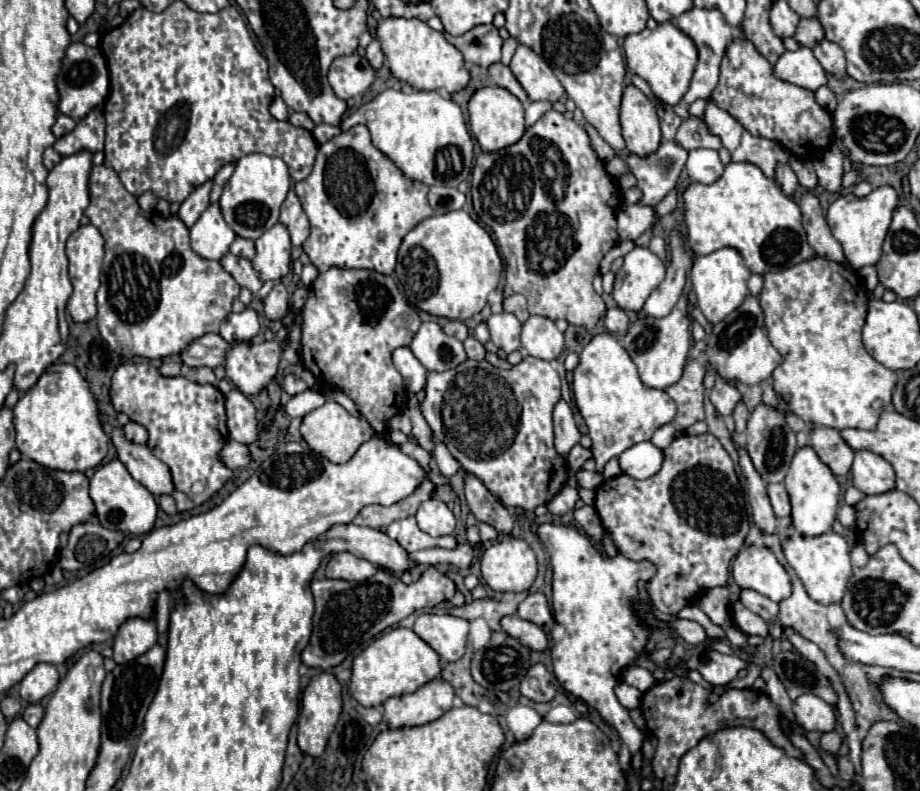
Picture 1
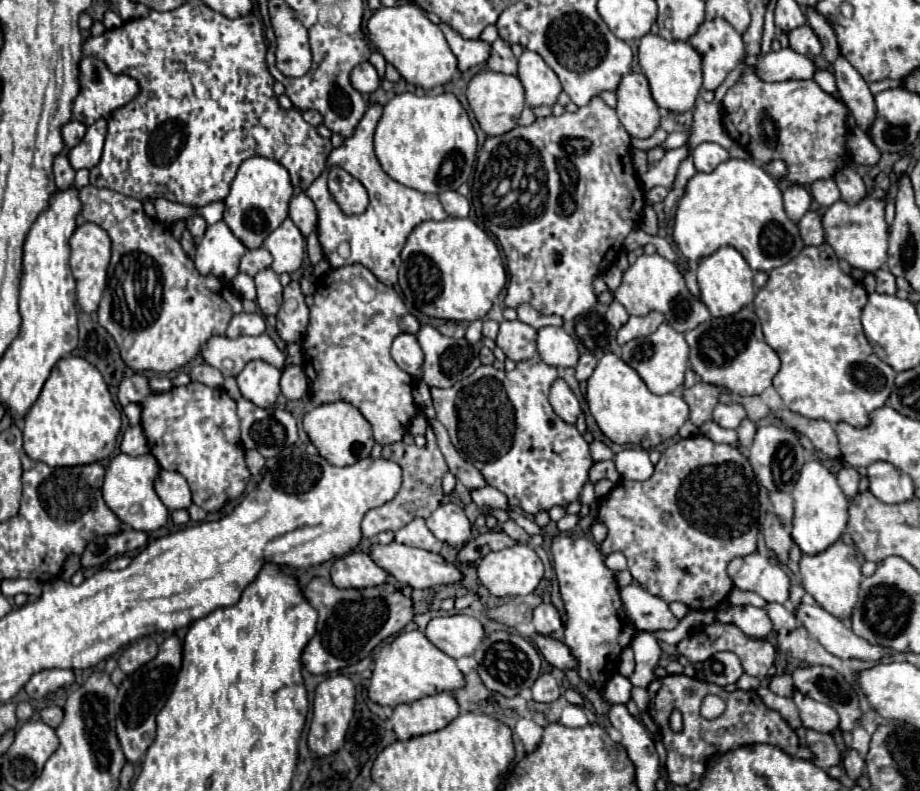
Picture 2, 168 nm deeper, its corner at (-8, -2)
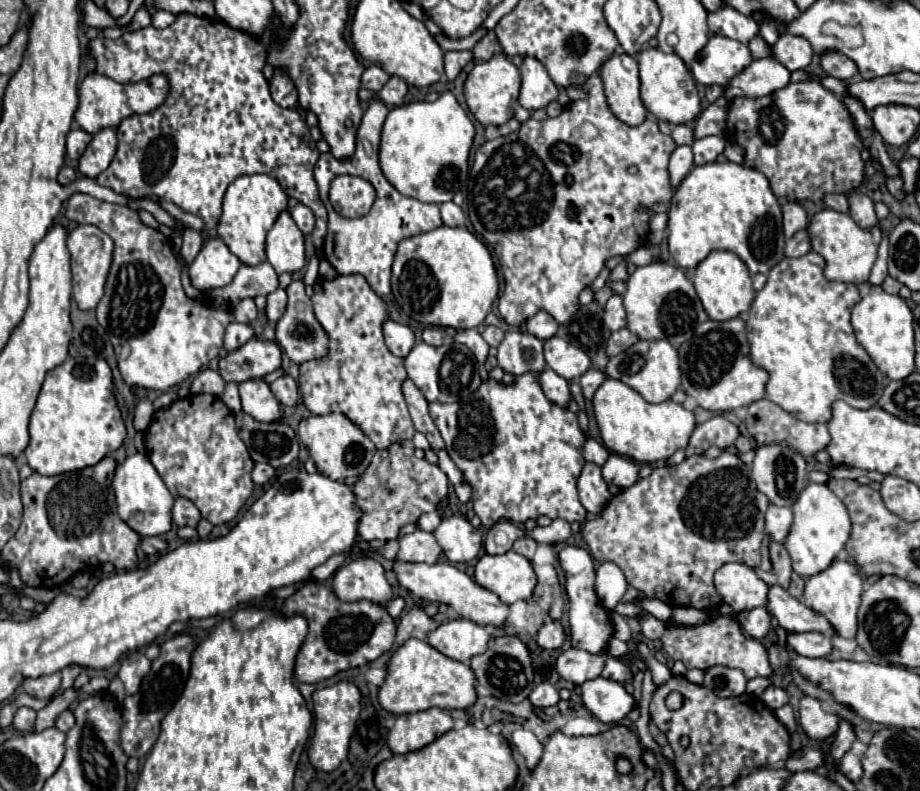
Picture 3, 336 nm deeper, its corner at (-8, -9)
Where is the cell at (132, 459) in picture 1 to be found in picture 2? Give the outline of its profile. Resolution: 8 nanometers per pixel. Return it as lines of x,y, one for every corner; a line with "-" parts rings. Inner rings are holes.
160,470
158,478
154,482
154,490
160,496
160,500
168,506
170,512
178,510
178,508
188,508
192,504
188,482
178,472

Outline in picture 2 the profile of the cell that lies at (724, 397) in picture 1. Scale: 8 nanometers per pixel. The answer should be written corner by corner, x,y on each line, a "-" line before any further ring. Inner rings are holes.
718,402
714,408
714,422
722,428
736,428
746,418
746,410
742,404
722,404

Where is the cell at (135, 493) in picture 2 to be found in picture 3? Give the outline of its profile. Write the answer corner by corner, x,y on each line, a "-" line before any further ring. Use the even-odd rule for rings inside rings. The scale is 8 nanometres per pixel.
136,453
128,457
124,463
116,467
116,475
112,481
114,493
116,493
116,503
118,503
118,515
120,519
130,525
136,533
142,537
146,535
164,535
172,527
172,505
174,497
168,491
166,483
150,463
148,455

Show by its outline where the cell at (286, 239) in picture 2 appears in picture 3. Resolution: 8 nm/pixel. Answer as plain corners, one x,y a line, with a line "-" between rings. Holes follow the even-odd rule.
288,209
280,213
274,227
268,231
266,253
268,253
268,263
274,267
278,275
284,271
294,273
304,267
306,263
304,235
290,217

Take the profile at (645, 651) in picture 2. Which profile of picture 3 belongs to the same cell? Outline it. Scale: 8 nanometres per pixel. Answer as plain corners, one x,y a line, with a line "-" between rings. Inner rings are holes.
608,657
606,665
604,665
604,671
602,671
602,677
618,681
618,683
628,683
628,681
632,681
632,671
628,669
626,663
622,663
614,657

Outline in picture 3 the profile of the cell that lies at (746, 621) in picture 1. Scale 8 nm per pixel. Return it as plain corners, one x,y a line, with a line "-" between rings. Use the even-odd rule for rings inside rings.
756,607
752,611
746,611
746,613
738,613
736,615
738,623
742,625
742,629
752,635
754,639
762,639
768,635
768,631
772,629
770,625
770,613
766,607

